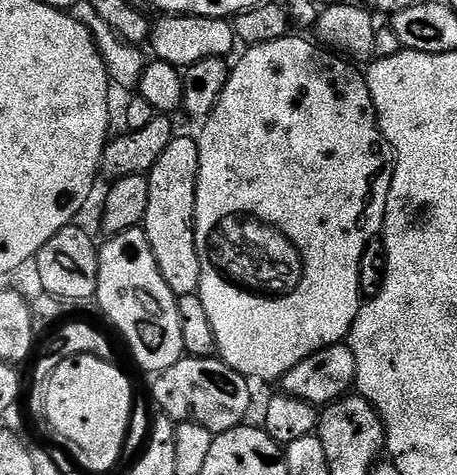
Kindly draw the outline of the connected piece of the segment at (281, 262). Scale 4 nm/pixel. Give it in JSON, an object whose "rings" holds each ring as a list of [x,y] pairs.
{"rings":[[[287,35],[272,39],[272,43],[251,45],[238,62],[233,62],[228,83],[214,110],[201,122],[202,134],[196,137],[200,155],[194,212],[194,234],[200,255],[200,287],[197,294],[212,322],[217,356],[225,365],[255,382],[277,382],[285,373],[292,371],[296,363],[304,363],[308,355],[316,355],[316,351],[324,351],[324,347],[341,345],[349,338],[352,323],[356,323],[356,315],[364,304],[362,256],[370,240],[382,232],[388,191],[392,187],[394,174],[394,148],[388,139],[384,139],[378,126],[378,116],[363,70],[347,58],[319,47],[313,40],[305,41],[302,37],[294,36]]]}

